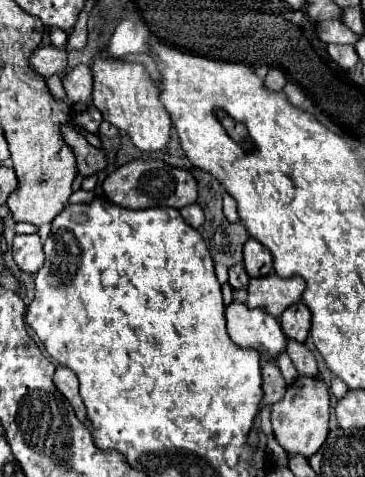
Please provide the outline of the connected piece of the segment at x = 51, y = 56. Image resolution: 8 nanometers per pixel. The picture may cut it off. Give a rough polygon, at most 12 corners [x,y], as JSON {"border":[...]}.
{"border":[[55,45],[39,47],[29,65],[43,77],[63,75],[67,53]]}

